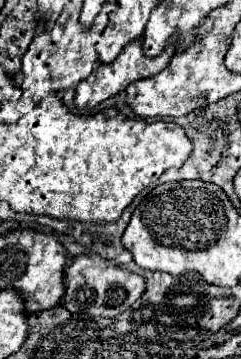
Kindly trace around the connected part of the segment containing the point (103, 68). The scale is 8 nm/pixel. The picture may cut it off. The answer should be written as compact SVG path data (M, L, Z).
M136 40L134 44L128 44L122 52L122 56L118 56L112 64L100 64L88 78L84 78L78 86L76 86L76 96L74 96L74 104L80 112L88 112L92 110L94 106L98 106L100 102L116 96L118 92L126 90L128 84L140 80L140 78L148 78L148 76L154 76L158 74L164 66L168 66L170 58L174 56L174 46L168 44L168 48L156 56L156 58L146 58L144 52L142 52L142 40Z

